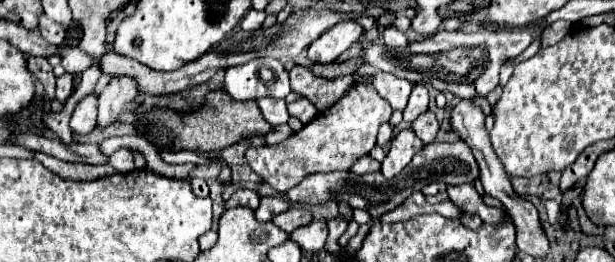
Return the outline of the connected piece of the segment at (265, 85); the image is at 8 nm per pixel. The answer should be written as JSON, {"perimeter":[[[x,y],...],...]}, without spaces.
{"perimeter":[[[253,59],[225,71],[225,91],[237,101],[261,97],[285,99],[291,93],[289,75],[277,59]]]}

